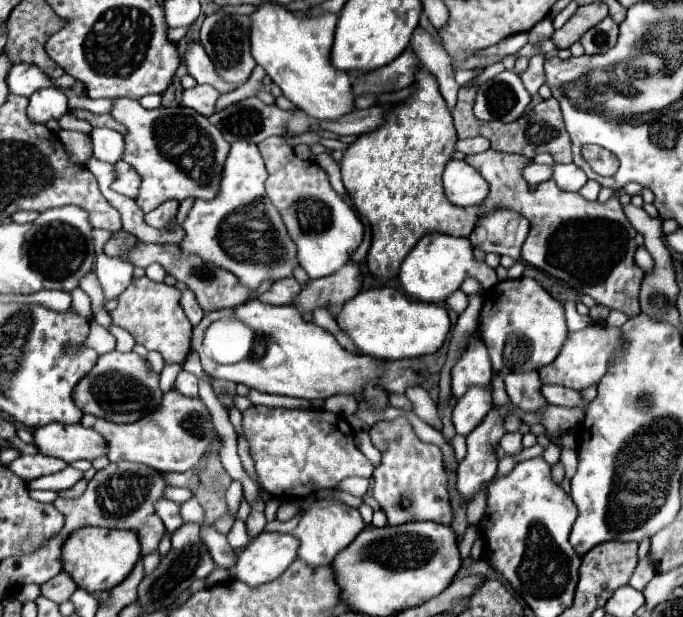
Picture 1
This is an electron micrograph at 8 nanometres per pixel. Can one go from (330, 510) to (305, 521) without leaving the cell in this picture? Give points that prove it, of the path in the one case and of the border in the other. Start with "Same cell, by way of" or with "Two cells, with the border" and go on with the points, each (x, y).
Same cell, by way of (316, 512)

